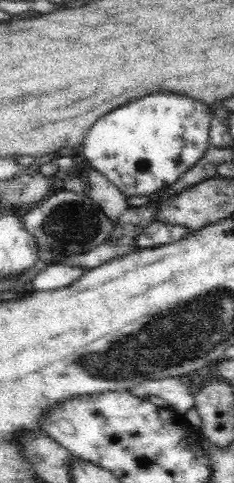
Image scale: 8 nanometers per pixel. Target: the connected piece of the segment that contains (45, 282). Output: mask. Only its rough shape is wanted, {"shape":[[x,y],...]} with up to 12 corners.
{"shape":[[51,265],[35,277],[32,293],[70,287],[80,267]]}

